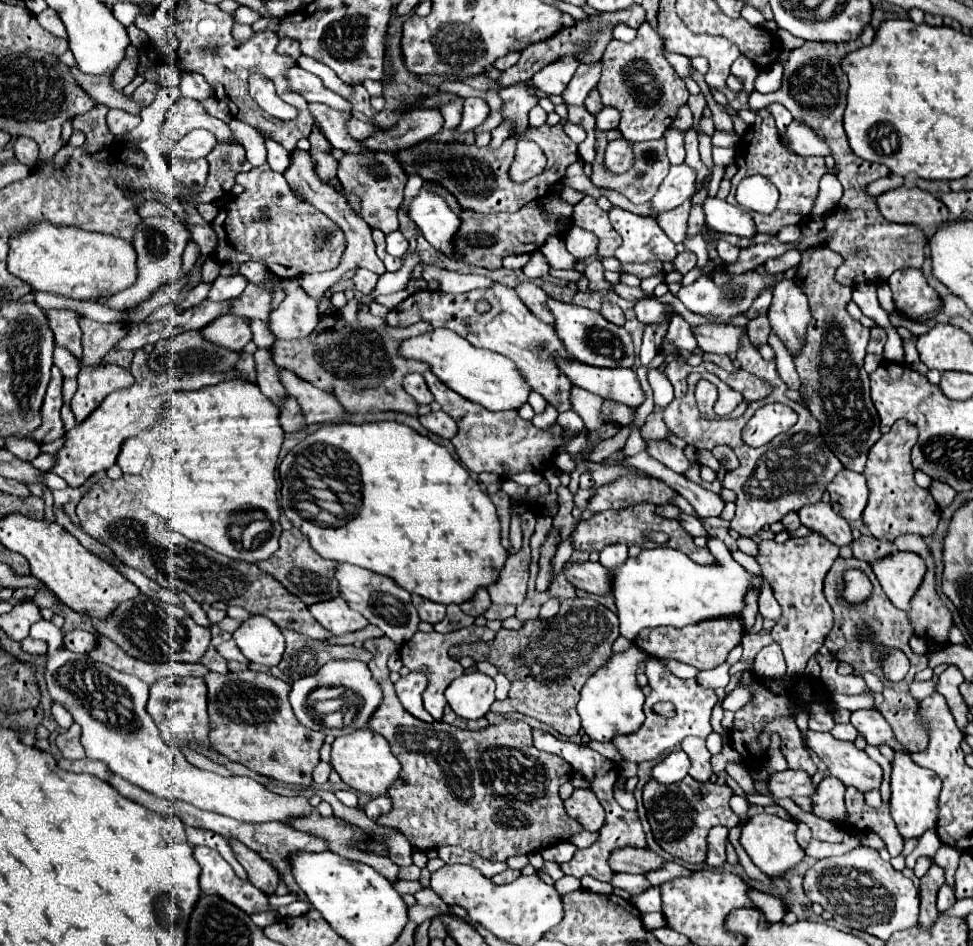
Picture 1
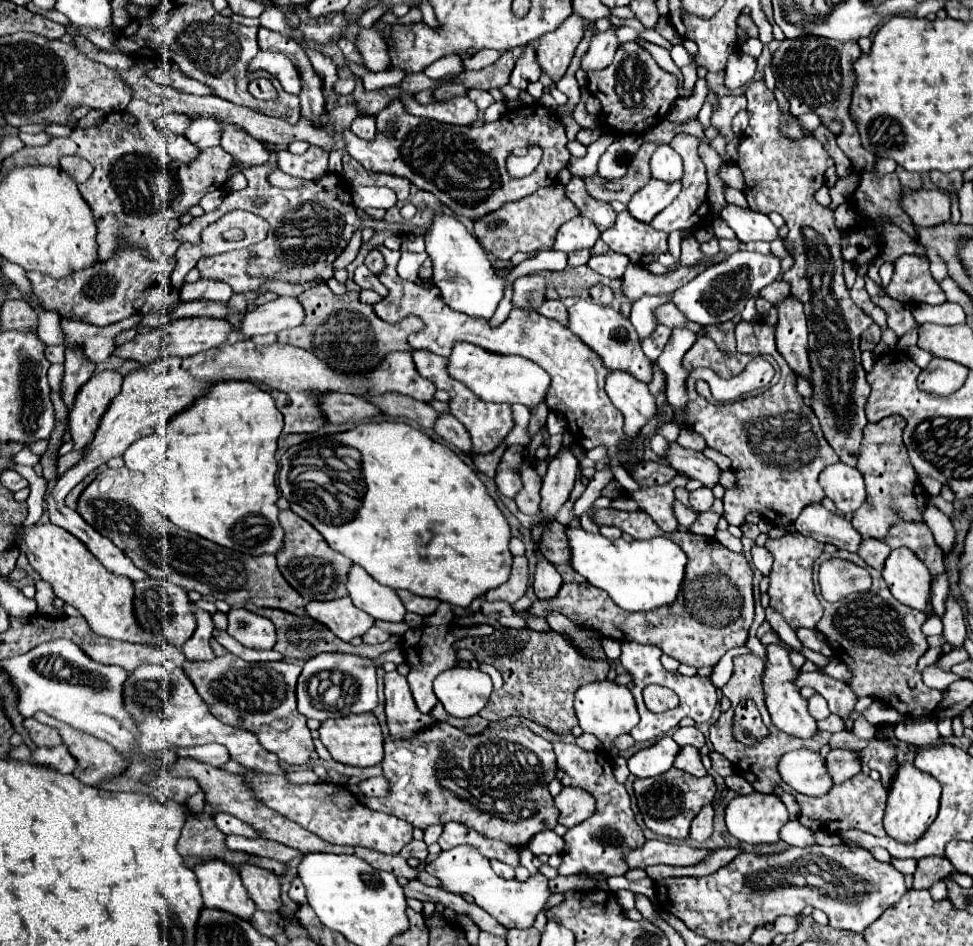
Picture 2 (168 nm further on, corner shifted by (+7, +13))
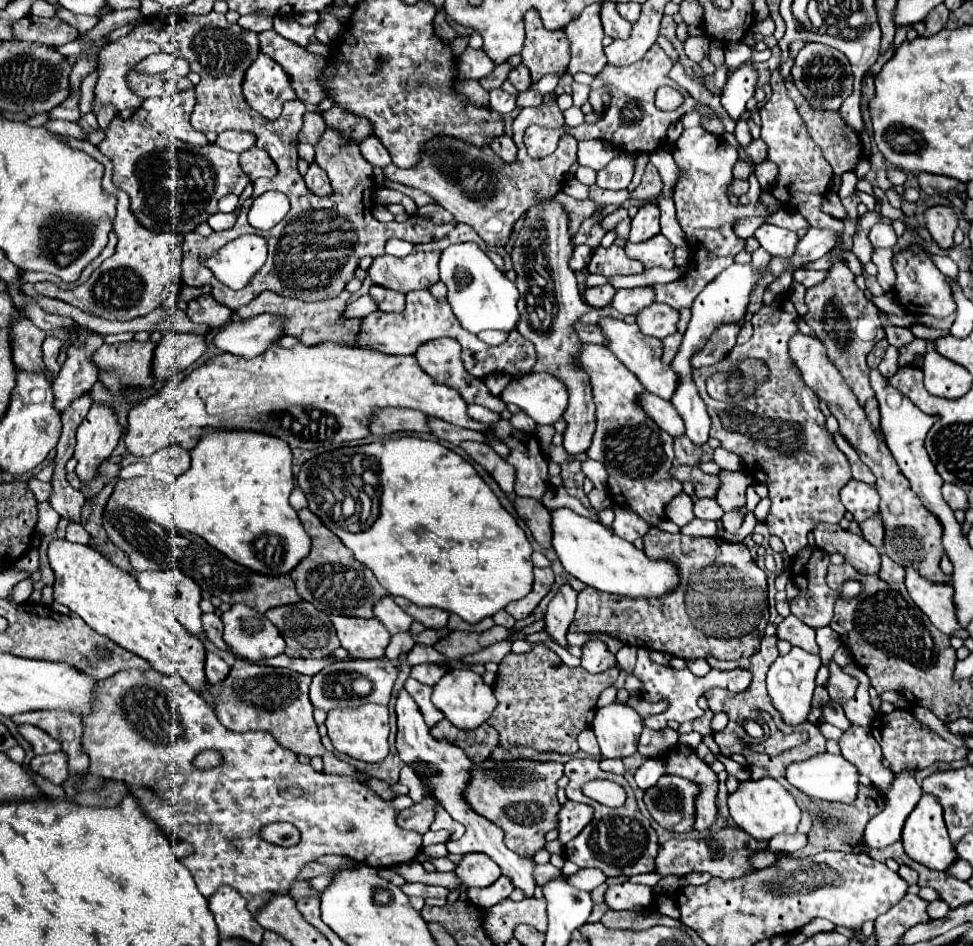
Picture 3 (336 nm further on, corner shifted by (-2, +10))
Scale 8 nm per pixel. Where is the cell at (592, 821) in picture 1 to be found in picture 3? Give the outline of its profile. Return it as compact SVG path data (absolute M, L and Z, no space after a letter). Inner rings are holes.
M566 802L562 810L558 812L558 842L566 844L574 836L580 834L580 830L592 820L594 810L590 810L588 804L578 804L578 802Z

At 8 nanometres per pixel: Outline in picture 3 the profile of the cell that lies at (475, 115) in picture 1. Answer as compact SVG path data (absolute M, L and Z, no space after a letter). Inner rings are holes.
M502 88L490 90L490 106L500 114L510 114L516 108L516 96L504 92Z

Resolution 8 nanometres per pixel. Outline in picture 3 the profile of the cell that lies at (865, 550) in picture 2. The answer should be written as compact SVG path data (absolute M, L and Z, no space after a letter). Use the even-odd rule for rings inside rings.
M882 556L882 568L880 568L880 578L884 582L904 582L906 578L906 570L902 566L898 566L896 562L892 562L890 558Z

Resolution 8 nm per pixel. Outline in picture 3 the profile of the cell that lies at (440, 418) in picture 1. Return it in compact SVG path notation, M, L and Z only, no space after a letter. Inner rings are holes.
M464 442L460 446L498 482L502 492L510 494L514 490L514 468L504 458L500 458L490 446L480 442Z

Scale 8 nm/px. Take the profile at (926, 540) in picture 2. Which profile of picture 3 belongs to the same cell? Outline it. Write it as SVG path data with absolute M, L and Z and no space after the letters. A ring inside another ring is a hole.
M796 334L790 340L790 356L798 370L802 372L804 382L818 394L820 400L824 400L832 412L832 416L840 424L840 434L846 436L846 440L854 446L860 460L872 470L876 476L876 490L880 494L880 516L884 524L884 550L886 556L890 556L896 564L904 568L914 568L922 578L930 582L942 582L950 584L950 576L946 576L940 568L942 558L942 524L938 524L938 518L932 516L930 510L920 504L918 496L910 488L910 482L906 476L902 476L896 460L892 458L884 436L870 426L870 420L866 418L864 408L858 404L858 398L848 388L846 380L842 380L838 368L830 364L824 344L818 338L810 338L804 334Z

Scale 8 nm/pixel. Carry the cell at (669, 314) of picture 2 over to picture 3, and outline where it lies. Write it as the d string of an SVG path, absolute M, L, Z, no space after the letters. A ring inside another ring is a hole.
M650 304L636 314L636 324L640 326L642 334L654 338L666 338L676 332L678 324L678 310L666 304Z

